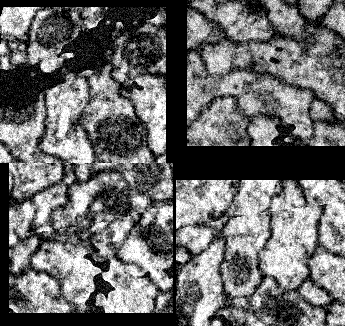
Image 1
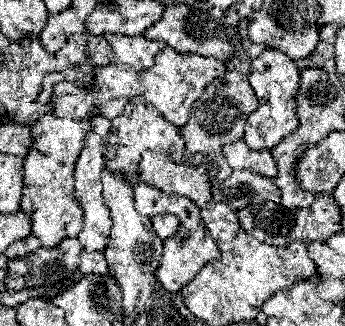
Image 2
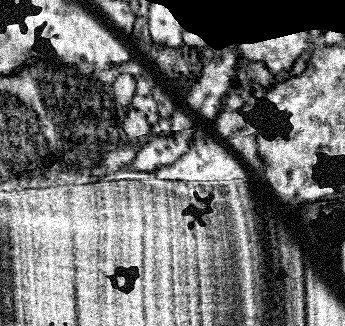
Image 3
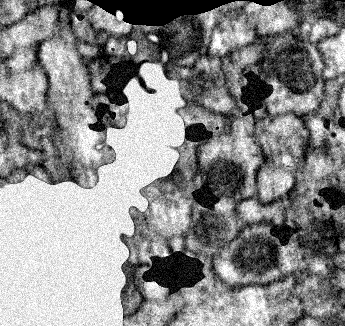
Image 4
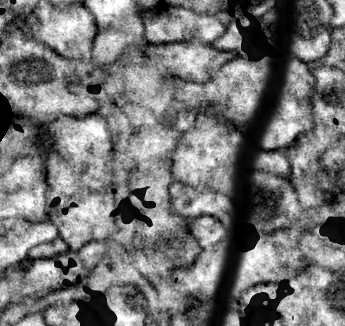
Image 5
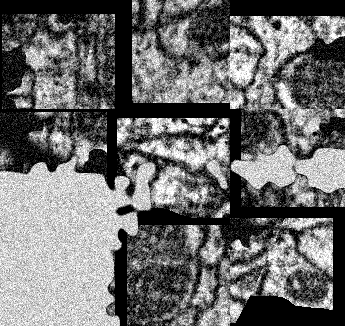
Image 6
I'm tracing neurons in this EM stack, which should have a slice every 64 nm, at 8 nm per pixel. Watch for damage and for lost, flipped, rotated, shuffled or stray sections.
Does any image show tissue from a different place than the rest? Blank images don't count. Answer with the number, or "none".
3

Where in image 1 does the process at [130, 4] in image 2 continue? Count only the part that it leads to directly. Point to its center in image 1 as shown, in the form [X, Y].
[246, 21]

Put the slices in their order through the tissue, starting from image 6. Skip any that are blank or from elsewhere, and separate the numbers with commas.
6, 4, 5, 2, 1

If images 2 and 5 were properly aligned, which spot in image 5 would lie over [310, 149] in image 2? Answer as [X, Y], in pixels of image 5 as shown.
[327, 151]

